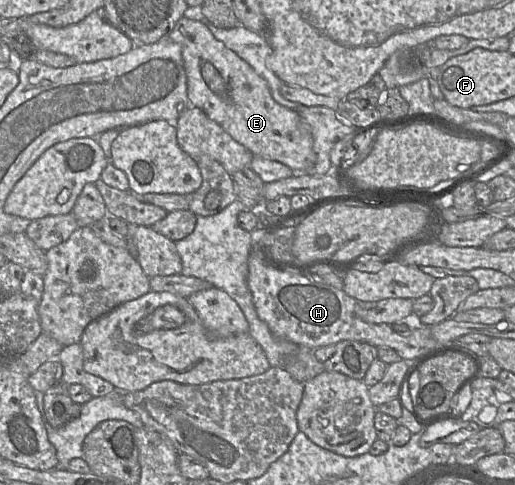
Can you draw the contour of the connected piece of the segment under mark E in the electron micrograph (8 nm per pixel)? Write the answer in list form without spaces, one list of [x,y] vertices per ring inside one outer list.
[[[183,16],[168,35],[168,39],[182,48],[182,58],[187,75],[187,94],[190,103],[218,123],[233,139],[253,155],[278,161],[293,170],[295,174],[310,173],[317,156],[313,149],[313,137],[309,126],[296,110],[278,104],[264,78],[235,52],[217,40],[205,21],[196,21]]]

